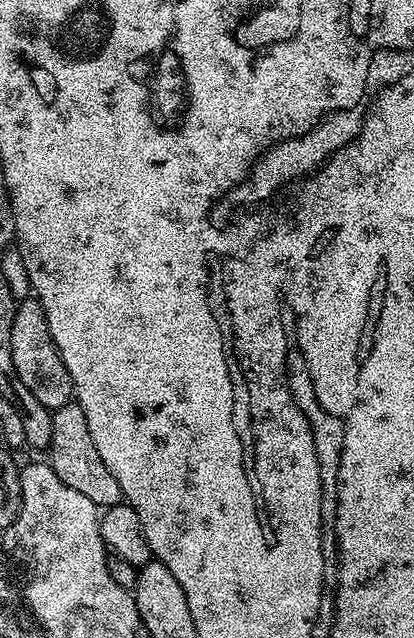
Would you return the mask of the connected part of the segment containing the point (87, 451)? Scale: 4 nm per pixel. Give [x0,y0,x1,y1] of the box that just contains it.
[46,401,124,509]

